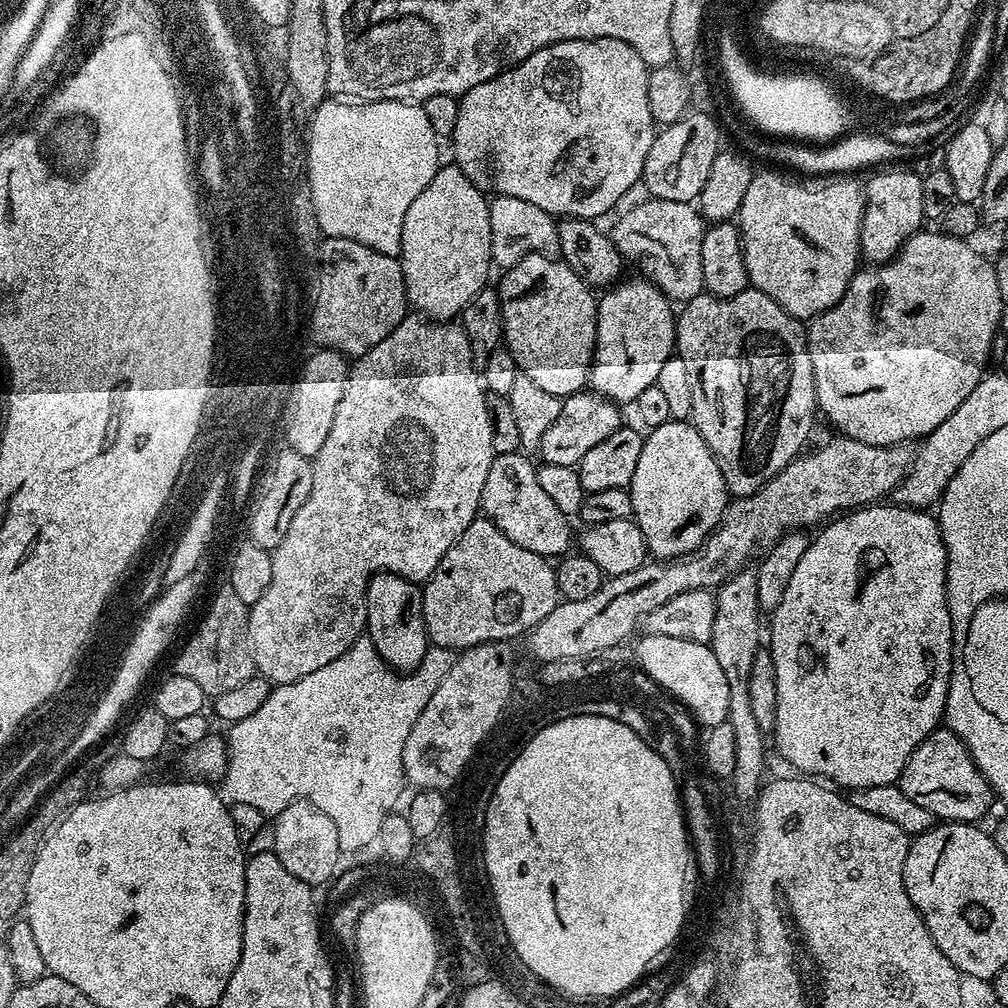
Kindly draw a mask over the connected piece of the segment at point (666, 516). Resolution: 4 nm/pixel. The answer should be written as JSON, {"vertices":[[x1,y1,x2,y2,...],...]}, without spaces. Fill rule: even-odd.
{"vertices":[[667,420,644,436,642,455,638,457,638,467,634,469,630,491,631,519,642,530,649,553,660,562,675,562,699,553,708,537,720,527,730,503,728,487,722,478,722,470,718,470,718,462,710,446,706,446,702,434,698,434,693,424,683,420]]}

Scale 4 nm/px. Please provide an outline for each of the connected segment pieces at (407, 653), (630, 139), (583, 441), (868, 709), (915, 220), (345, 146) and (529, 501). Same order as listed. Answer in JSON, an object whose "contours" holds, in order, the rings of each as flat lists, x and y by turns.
{"contours":[[[378,572,368,580,368,589,364,595,366,635,385,664,401,674,413,672,423,662,430,647,424,625,423,601,421,589,413,581,398,574]],[[598,38,597,40,563,40,557,44,551,44,549,48,538,50,534,54,530,54,530,58,526,58,514,68,509,68,495,76,492,80,482,82,478,86,474,86,474,90,464,93,459,97,460,109,458,110,458,124,454,126,450,137,452,143,452,156,454,159,455,167,462,170,462,174,466,174,466,178,470,178,470,182,474,182,474,186,480,189,485,194,492,196,509,196,510,198,522,198,526,202,531,202,533,206,538,206,538,210,546,210,553,216,553,218,576,217,582,220,595,221,596,216,604,216,612,207,617,203,618,205,623,201,624,195,630,189,641,183,641,176,643,174,643,167,646,166,646,156,650,153,651,144,654,142,657,133,658,125,656,119,652,117,652,97,650,95,650,85,648,82,648,73,650,69,648,65,642,62,642,58,635,52,629,44,614,38]],[[581,390,572,396,563,397,558,418,554,418,550,430,542,434,542,442,538,449,539,459,545,464,554,466,570,466,576,468,583,456,598,446,598,442,610,438,622,426,621,409,613,401,606,400,588,390]],[[877,502,849,511,825,523,817,532,820,533,811,537,806,554,802,554,798,567,794,569,790,586,786,586,782,602,770,616,770,651,774,658,774,674,778,686,774,725,776,748,786,763,793,764,800,771,797,773,808,778,819,778,833,785,841,784,836,786,844,790,896,784,910,754,914,754,914,750,935,728,941,727,948,697,948,683,952,677,952,623,946,594,948,559,944,539,940,533,940,521,928,510,902,508,895,502]],[[880,170,864,188,864,213,860,231,860,254,869,265,884,266,896,259,904,244,921,231,925,223,922,214,922,179,909,170]],[[392,100,388,106,378,104,356,110,334,104,324,106,320,164,312,164,320,166,320,172,318,168,312,168,312,194,318,226,336,240,344,238,355,245,399,255,406,211,440,167,438,143,439,139,423,107,409,101]],[[520,450,501,452,493,459,490,470,486,474,486,484,482,486,480,512,487,519,492,520,494,526,498,526,498,530,502,530,502,534,506,534,506,538,510,538,510,542,522,546,522,550,530,550,545,558,563,557,571,549,568,547,571,544,573,547,574,544,574,532,572,536,572,528,568,525,571,524,569,517,565,516,562,510,558,510,558,506,554,506,554,502,546,494,546,490,542,490,542,486,538,483,537,465,531,464,527,459,531,460]]]}

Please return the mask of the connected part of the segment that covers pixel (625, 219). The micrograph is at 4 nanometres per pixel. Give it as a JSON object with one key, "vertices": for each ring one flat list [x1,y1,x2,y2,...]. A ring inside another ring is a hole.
{"vertices":[[645,198,641,204,633,204,616,220,610,229,610,237,625,261,640,260,640,268,645,277,651,280,669,301,687,302,693,300,704,291,704,275,702,274,702,238,706,221,700,215,697,205,686,201,664,201]]}

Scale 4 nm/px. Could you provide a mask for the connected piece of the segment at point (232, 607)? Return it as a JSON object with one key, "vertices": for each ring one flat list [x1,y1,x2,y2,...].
{"vertices":[[223,586,216,592,216,597,208,604,208,609,204,612,204,617,200,620,200,625,188,636,188,641,180,648,180,653,176,656,175,675,182,678,191,678,196,685,202,686,205,697,215,698,218,694,226,694,233,686,239,686,241,682,246,682,256,672,256,663,252,660,252,651,248,645,248,610,249,605,234,594,231,586]]}

